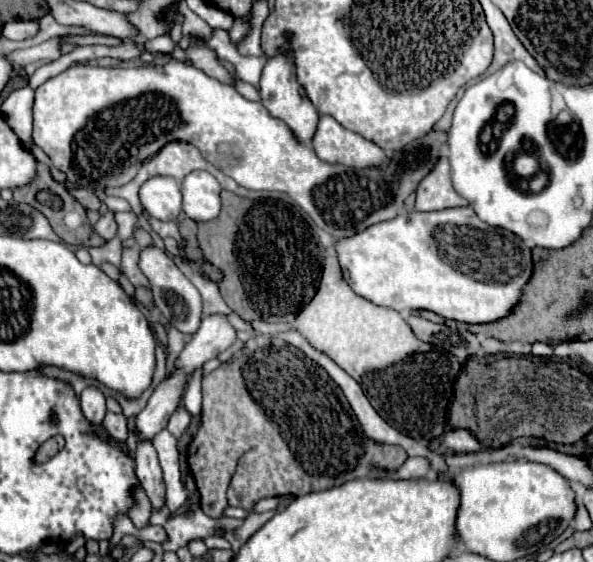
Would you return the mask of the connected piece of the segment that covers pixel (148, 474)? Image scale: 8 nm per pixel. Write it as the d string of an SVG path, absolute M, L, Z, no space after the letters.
M139 439L137 451L135 451L135 473L139 477L139 483L143 491L147 493L153 509L165 507L165 481L163 471L157 459L157 451L149 439Z

